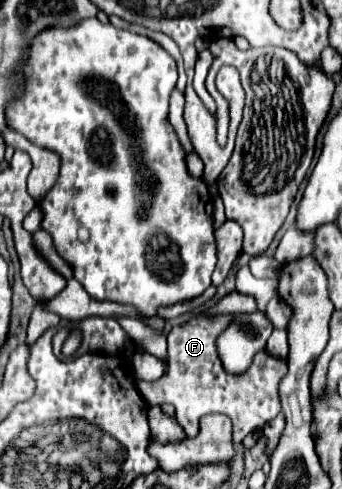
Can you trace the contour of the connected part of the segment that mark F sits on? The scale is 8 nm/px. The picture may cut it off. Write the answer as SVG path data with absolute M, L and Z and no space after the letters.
M233 314L197 316L181 324L177 330L173 328L167 336L169 372L155 382L137 380L137 390L151 406L173 404L177 410L177 420L189 438L197 436L201 416L213 412L229 416L233 422L233 444L239 446L249 432L263 428L269 420L273 420L279 414L281 404L277 384L287 372L287 364L261 350L255 354L251 366L243 374L229 374L223 368L215 340L219 338L221 330L225 330L233 320Z

